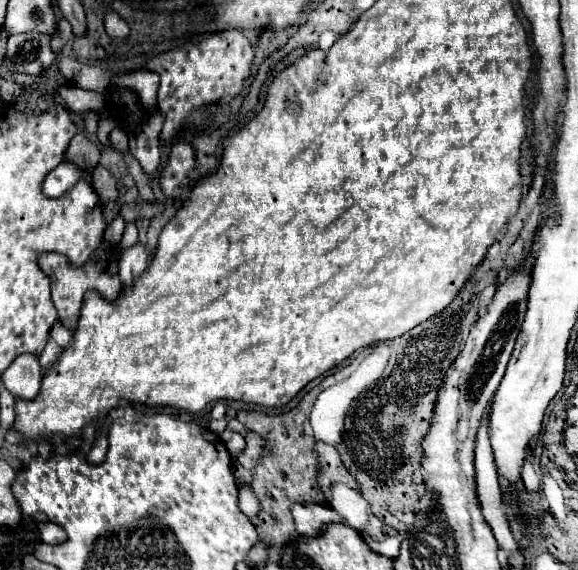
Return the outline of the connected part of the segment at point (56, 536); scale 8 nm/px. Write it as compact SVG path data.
M40 522L40 524L38 524L38 530L40 530L42 542L46 542L46 544L60 544L60 542L66 540L66 532L64 532L58 524Z

